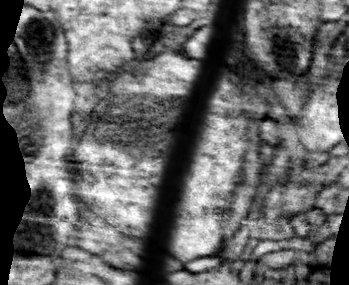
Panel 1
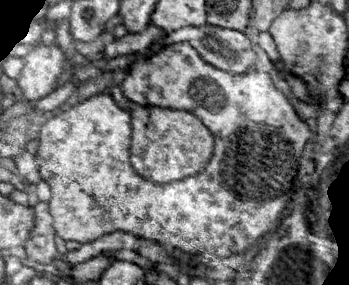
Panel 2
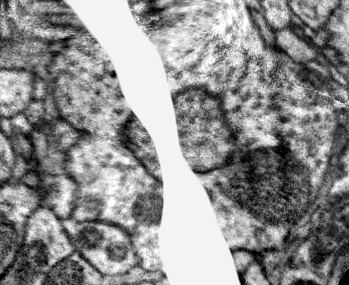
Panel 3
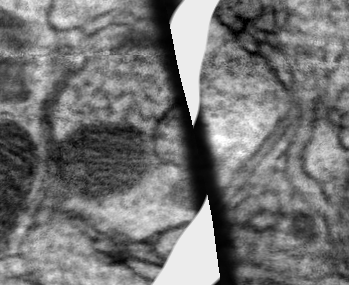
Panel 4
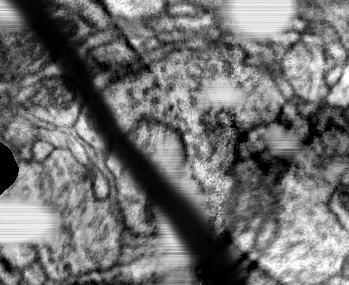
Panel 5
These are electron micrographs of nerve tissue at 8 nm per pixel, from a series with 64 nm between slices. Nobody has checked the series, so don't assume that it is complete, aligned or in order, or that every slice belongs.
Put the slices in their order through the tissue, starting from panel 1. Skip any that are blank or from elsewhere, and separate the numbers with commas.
1, 5, 4, 2, 3

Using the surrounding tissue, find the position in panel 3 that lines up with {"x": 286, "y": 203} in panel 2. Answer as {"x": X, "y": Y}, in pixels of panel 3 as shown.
{"x": 318, "y": 185}

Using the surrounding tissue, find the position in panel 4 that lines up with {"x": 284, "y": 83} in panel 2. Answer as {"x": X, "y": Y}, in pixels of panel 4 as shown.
{"x": 103, "y": 242}

